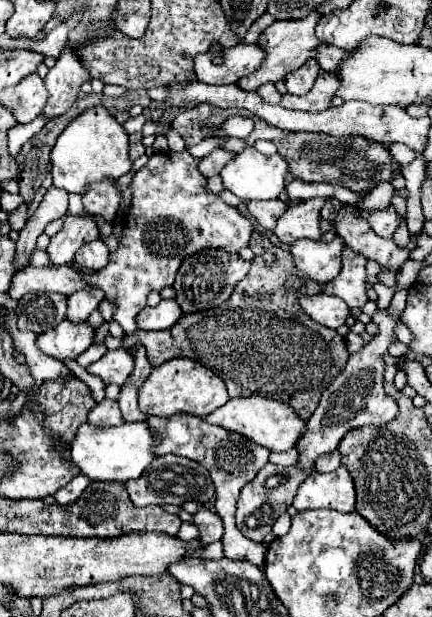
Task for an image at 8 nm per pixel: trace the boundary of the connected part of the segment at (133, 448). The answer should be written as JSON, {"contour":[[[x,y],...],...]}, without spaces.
{"contour":[[[147,420],[143,422],[127,422],[115,428],[101,428],[93,424],[81,424],[77,430],[75,440],[71,442],[71,460],[87,474],[91,480],[101,482],[129,482],[139,478],[143,470],[153,462],[153,446],[157,434],[149,426]]]}

